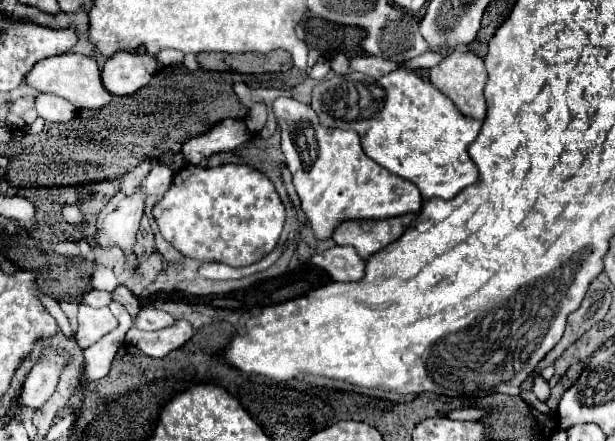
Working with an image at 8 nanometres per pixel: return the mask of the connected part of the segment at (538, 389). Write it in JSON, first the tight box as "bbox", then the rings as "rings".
{"bbox":[532,376,550,402],"rings":[[[536,376],[536,378],[534,378],[534,388],[532,388],[532,392],[536,394],[536,398],[538,398],[540,402],[546,402],[548,396],[550,396],[550,386],[548,386],[546,380],[542,380],[542,376]]]}

